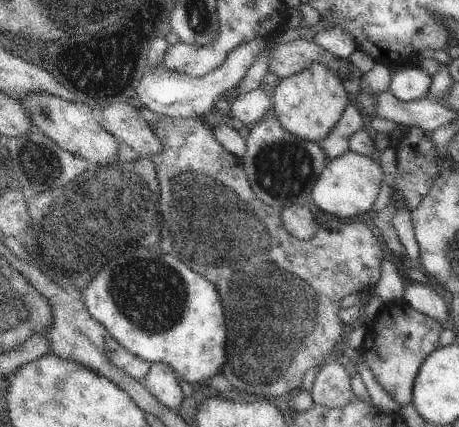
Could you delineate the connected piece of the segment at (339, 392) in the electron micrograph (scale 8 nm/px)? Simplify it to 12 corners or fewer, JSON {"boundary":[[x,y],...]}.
{"boundary":[[328,361],[310,394],[326,408],[345,406],[354,396],[343,364]]}

